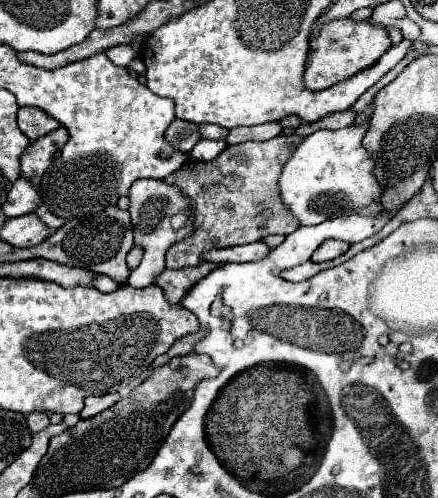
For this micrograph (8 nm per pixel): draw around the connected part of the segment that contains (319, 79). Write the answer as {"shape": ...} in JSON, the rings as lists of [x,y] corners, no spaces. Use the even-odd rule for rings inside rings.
{"shape":[[[338,19],[322,27],[318,39],[312,39],[312,53],[306,61],[306,73],[304,83],[312,91],[322,91],[338,81],[352,77],[354,73],[372,67],[388,49],[390,49],[390,37],[384,29],[370,25],[368,21],[350,21],[350,19]]]}

